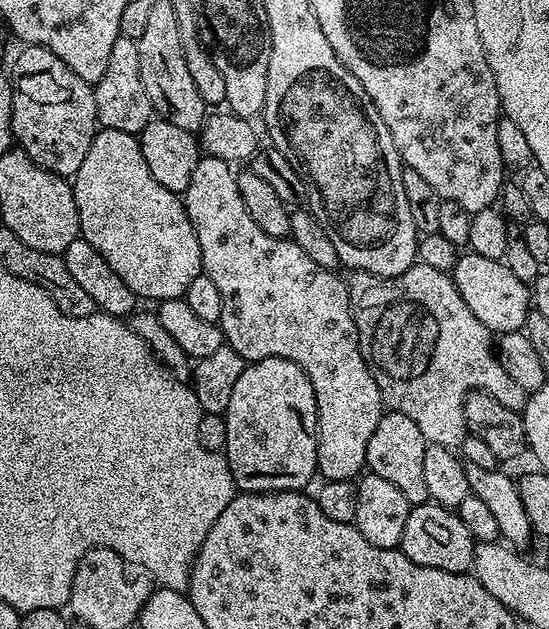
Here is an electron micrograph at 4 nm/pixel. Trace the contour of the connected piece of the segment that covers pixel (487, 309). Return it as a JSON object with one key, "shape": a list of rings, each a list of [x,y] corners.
{"shape":[[[465,251],[458,256],[451,276],[459,295],[463,295],[463,303],[471,307],[475,319],[479,319],[490,333],[515,333],[524,326],[531,311],[531,289],[526,282],[515,277],[504,260],[487,259],[478,253]]]}

